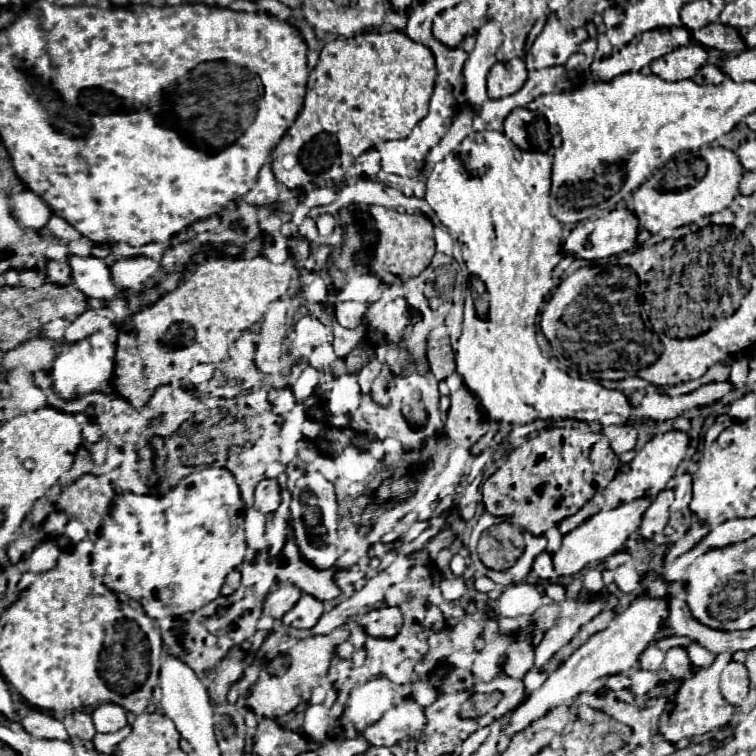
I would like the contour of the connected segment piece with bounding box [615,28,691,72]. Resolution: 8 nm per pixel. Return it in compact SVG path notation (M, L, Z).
M657 28L621 48L615 56L619 60L617 66L621 72L639 72L643 66L653 64L653 60L659 60L673 52L673 48L683 48L685 44L691 44L691 34L685 28Z

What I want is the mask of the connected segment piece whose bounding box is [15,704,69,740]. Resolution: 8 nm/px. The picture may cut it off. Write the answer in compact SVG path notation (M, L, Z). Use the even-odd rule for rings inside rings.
M19 704L15 710L15 720L19 720L23 724L23 728L35 736L35 738L43 738L43 740L69 740L65 726L61 724L61 720L37 712L37 710L27 710L27 706Z

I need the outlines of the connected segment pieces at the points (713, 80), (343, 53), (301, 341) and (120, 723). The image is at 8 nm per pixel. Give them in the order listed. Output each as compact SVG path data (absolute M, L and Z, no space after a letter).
M705 64L699 74L695 76L695 80L699 84L721 84L721 80L725 80L725 72L717 66L717 64Z
M403 30L365 32L327 42L321 48L319 64L311 72L303 108L273 152L271 168L275 178L291 190L315 180L339 180L361 152L387 140L407 138L427 114L429 98L435 90L435 76L437 68L431 50L411 40Z
M305 316L297 322L295 326L295 332L293 332L293 354L299 358L299 360L305 360L315 346L323 344L327 340L327 334L325 334L325 326L313 318L313 316Z
M101 704L91 714L97 732L117 732L127 724L127 712L117 704Z

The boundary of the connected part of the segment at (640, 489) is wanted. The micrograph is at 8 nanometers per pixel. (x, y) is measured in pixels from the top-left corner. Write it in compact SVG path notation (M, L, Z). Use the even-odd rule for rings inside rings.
M669 430L669 432L663 432L663 434L657 434L655 438L651 438L643 448L641 452L637 454L637 458L623 466L617 476L609 482L609 486L605 490L601 490L599 494L595 494L581 510L577 510L575 514L567 516L561 524L559 524L559 532L561 534L567 534L571 532L573 528L577 528L583 520L587 520L589 516L601 512L601 510L609 510L609 508L615 508L617 504L625 504L625 502L633 502L635 498L649 498L653 500L659 492L665 490L667 482L675 476L675 468L679 466L679 462L683 460L683 454L685 454L685 446L687 446L689 438L685 432L679 432L679 430Z

